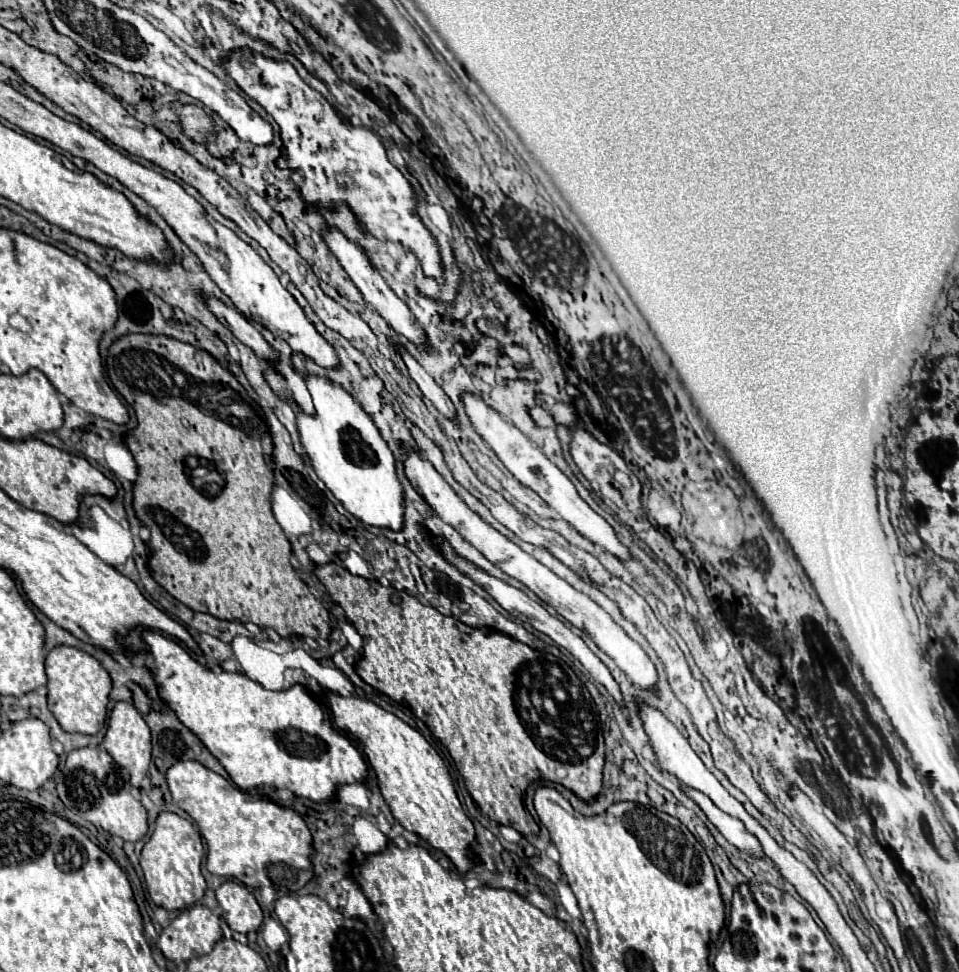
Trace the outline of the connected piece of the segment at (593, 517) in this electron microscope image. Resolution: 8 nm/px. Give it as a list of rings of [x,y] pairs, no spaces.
[[[471,392],[463,394],[463,404],[465,404],[465,412],[467,412],[467,416],[469,416],[469,420],[471,420],[473,428],[475,428],[475,432],[491,446],[491,450],[499,456],[499,460],[505,464],[505,468],[507,468],[523,486],[535,490],[553,510],[557,510],[557,514],[559,514],[563,520],[567,520],[579,534],[583,534],[585,538],[589,538],[593,544],[599,544],[603,550],[607,550],[607,552],[611,552],[611,554],[623,558],[625,562],[631,560],[631,554],[629,554],[627,548],[617,540],[613,528],[611,528],[599,514],[595,514],[595,512],[587,506],[587,502],[577,494],[573,482],[571,482],[553,462],[549,462],[547,456],[545,456],[541,450],[537,450],[521,430],[517,430],[511,422],[507,422],[503,416],[499,416],[491,406],[487,406],[479,396],[475,396],[475,394],[471,394]]]

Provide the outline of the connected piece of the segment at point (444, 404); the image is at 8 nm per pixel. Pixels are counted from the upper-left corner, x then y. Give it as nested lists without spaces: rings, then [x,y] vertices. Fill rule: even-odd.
[[[393,342],[393,346],[399,348],[399,354],[401,354],[405,366],[407,366],[407,370],[409,370],[409,376],[415,380],[415,384],[419,386],[419,390],[423,392],[423,396],[429,398],[429,400],[435,404],[435,408],[437,408],[443,416],[455,418],[455,406],[451,404],[449,396],[441,390],[441,386],[435,384],[435,380],[423,370],[423,366],[421,366],[403,346],[399,346],[399,344],[395,344],[395,342]]]

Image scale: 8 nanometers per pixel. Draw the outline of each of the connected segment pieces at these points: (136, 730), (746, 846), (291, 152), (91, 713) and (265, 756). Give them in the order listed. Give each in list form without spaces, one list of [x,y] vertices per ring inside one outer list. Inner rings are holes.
[[[129,702],[115,704],[109,716],[109,726],[105,732],[103,746],[113,756],[113,760],[131,774],[131,784],[139,786],[151,764],[151,734],[149,734],[149,726],[145,724],[145,720],[141,718],[141,714],[135,710],[133,704]]]
[[[679,782],[679,788],[683,790],[685,796],[689,796],[689,798],[705,812],[705,816],[713,822],[713,826],[723,834],[723,838],[725,838],[729,844],[733,844],[735,848],[743,850],[745,854],[749,854],[749,856],[753,856],[753,858],[765,858],[765,852],[763,852],[763,848],[761,848],[761,842],[757,840],[757,836],[753,836],[753,834],[747,832],[745,824],[743,824],[739,818],[729,816],[727,812],[719,810],[719,808],[711,802],[711,798],[705,796],[703,792],[699,792],[699,790],[695,790],[695,788],[689,788],[689,786],[685,786],[683,782]]]
[[[245,50],[239,60],[233,54],[225,68],[239,88],[257,100],[279,124],[283,156],[277,160],[277,166],[295,168],[303,174],[303,184],[299,186],[301,198],[307,198],[307,202],[317,206],[345,202],[351,210],[355,210],[355,214],[359,214],[371,234],[375,234],[375,228],[381,226],[391,240],[401,242],[419,256],[427,276],[435,276],[443,282],[437,244],[415,212],[413,188],[387,160],[381,140],[377,140],[371,130],[347,124],[319,92],[297,76],[289,62],[275,62]]]
[[[57,646],[47,654],[45,660],[47,672],[47,700],[49,710],[61,724],[65,732],[79,734],[97,734],[105,726],[107,712],[107,696],[111,692],[111,678],[107,670],[87,652],[81,652],[71,646]]]
[[[143,630],[143,640],[155,662],[153,680],[161,700],[175,712],[175,716],[205,744],[205,748],[219,760],[227,770],[231,780],[241,790],[251,790],[257,786],[287,788],[295,796],[309,798],[313,802],[327,802],[335,796],[339,784],[363,782],[367,778],[367,764],[359,750],[329,722],[329,714],[323,712],[321,704],[303,686],[293,686],[289,690],[273,692],[261,684],[249,680],[241,672],[217,672],[199,664],[183,646],[167,636]]]

